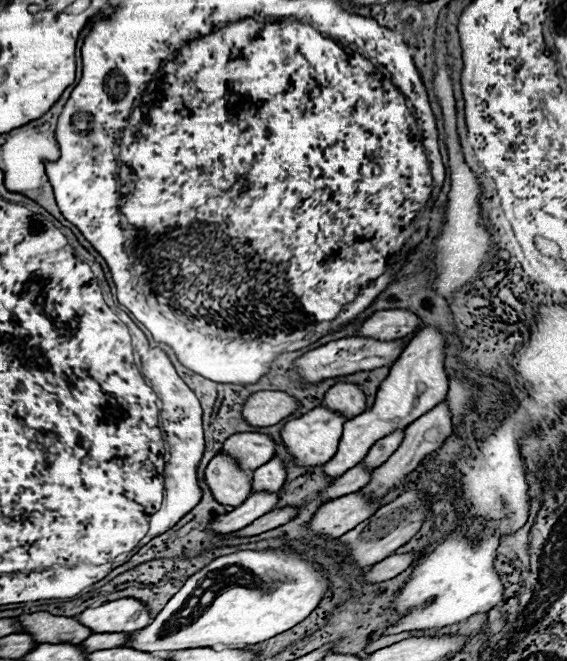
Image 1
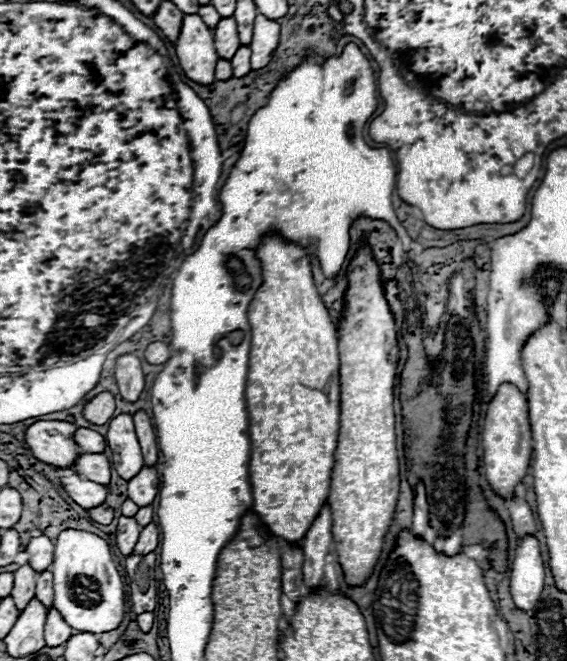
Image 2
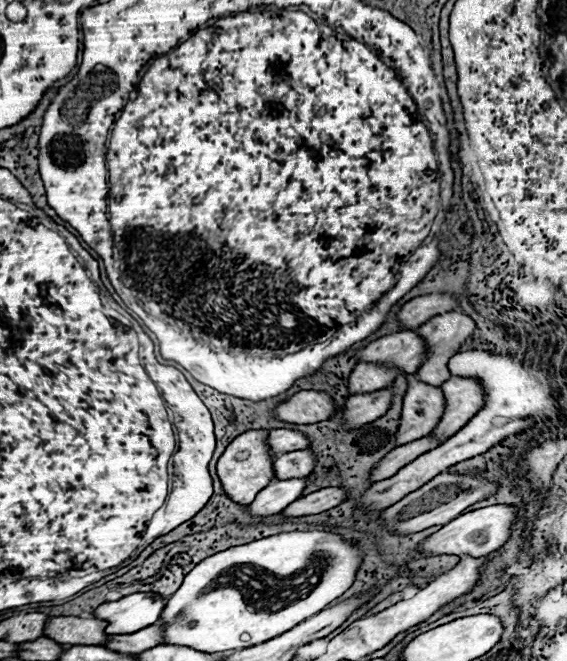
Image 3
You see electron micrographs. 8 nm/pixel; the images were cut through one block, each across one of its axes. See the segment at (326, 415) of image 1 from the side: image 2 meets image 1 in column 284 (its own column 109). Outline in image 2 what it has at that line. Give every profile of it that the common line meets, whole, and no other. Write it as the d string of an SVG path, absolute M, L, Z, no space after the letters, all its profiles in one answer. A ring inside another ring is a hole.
M118 414L108 422L106 444L112 454L112 468L120 478L130 480L144 466L144 458L134 432L134 420L130 414Z

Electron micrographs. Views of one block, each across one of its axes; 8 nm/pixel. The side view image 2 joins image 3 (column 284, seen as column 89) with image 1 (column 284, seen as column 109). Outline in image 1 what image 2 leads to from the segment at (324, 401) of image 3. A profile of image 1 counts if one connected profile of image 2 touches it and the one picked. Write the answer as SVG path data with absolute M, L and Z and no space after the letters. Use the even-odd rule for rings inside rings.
M286 392L252 394L244 406L244 418L252 426L274 426L298 412L298 400Z

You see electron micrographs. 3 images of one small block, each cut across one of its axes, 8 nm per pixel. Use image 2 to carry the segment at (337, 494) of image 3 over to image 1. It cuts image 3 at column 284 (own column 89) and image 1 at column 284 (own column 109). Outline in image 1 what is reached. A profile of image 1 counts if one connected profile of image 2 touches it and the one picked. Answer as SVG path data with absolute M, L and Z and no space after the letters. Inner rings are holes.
M298 506L276 508L276 510L272 510L270 514L264 514L262 518L258 518L256 522L252 522L252 526L242 528L240 532L230 532L230 536L254 536L254 534L260 534L260 532L278 528L278 526L290 522L292 518L296 518L296 516L298 516L298 510L300 510Z

